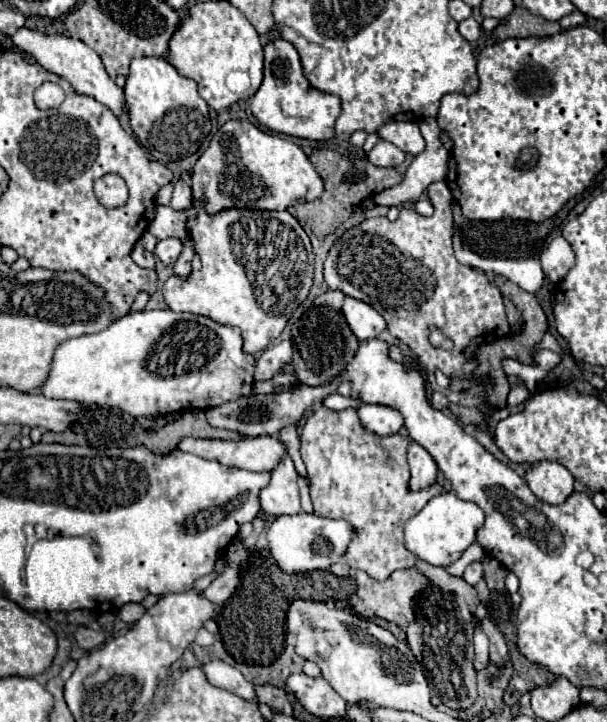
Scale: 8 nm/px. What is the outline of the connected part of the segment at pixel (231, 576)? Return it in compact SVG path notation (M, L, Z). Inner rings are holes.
M225 564L223 572L211 582L211 586L205 590L205 596L209 600L213 600L215 604L223 606L231 596L233 592L237 590L237 584L241 582L241 568L239 566L231 566L231 564Z

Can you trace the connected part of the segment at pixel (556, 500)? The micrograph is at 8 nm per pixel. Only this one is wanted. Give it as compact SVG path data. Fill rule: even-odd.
M539 462L529 466L527 484L531 492L545 504L563 504L573 494L575 478L557 462Z

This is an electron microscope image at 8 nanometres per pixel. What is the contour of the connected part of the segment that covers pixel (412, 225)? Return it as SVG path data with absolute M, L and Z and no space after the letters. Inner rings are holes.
M445 181L435 182L428 187L429 199L435 206L435 214L429 218L417 214L415 208L403 208L395 222L389 222L387 218L365 218L361 224L347 230L331 246L324 262L323 275L331 290L341 290L345 296L373 306L385 318L389 332L411 348L411 352L419 358L419 362L427 368L429 374L441 370L447 378L459 376L473 380L473 370L479 366L475 358L475 352L481 346L479 342L483 342L485 336L505 338L505 332L509 332L511 326L505 316L505 306L499 288L487 280L483 270L463 266L453 256L453 198L449 186L443 182ZM429 326L437 326L441 332L445 332L453 340L455 348L449 352L433 348L427 340Z

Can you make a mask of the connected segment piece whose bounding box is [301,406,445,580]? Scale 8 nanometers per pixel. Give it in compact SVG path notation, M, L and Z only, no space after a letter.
M321 406L303 424L301 458L311 480L309 490L315 514L343 518L355 532L344 554L351 568L385 580L395 570L415 566L417 556L405 548L403 528L427 500L443 494L445 488L441 484L421 488L421 492L409 488L409 466L401 434L375 436L363 430L355 408L331 412Z

